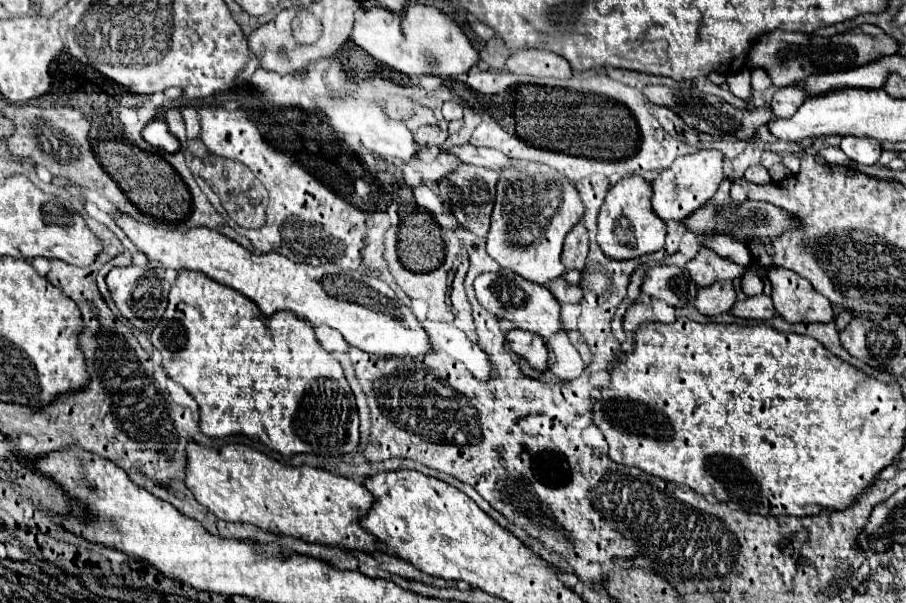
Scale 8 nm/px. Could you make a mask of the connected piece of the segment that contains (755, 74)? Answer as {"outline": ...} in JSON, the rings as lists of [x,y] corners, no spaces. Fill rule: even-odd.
{"outline":[[[753,70],[751,72],[751,88],[753,90],[765,90],[769,88],[771,82],[769,82],[769,76],[763,72],[763,70]]]}

